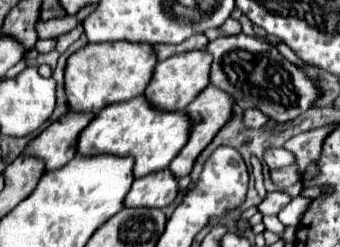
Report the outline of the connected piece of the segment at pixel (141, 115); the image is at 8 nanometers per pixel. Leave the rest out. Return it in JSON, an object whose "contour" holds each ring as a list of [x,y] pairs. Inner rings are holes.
{"contour":[[[143,95],[131,101],[113,103],[99,111],[99,115],[83,129],[77,143],[79,155],[131,155],[135,157],[135,177],[169,167],[173,157],[185,147],[193,129],[187,113],[155,109]]]}

